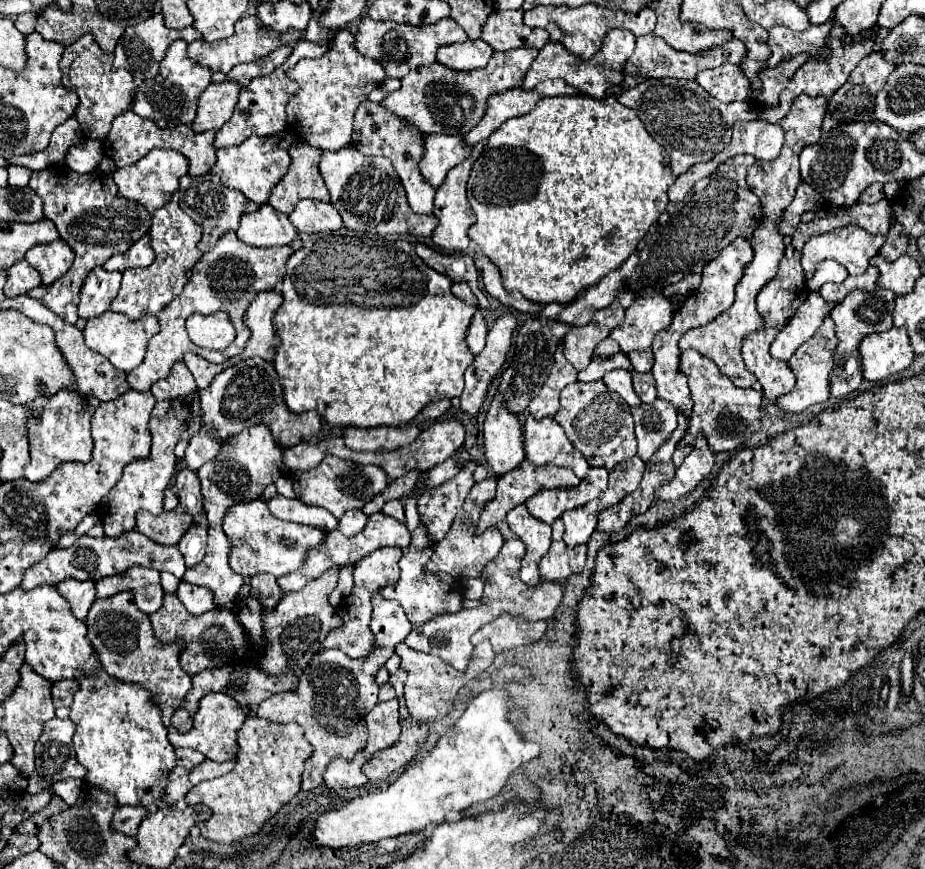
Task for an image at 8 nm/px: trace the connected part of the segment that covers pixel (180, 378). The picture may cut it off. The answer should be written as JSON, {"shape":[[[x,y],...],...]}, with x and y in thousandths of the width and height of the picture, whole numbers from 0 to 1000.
{"shape":[[[190,418],[190,422],[186,422],[182,436],[175,436],[173,441],[166,441],[164,443],[164,455],[169,459],[186,461],[186,459],[192,459],[197,455],[210,452],[212,448],[214,448],[212,445],[212,438],[205,432],[203,422],[199,418]]]}

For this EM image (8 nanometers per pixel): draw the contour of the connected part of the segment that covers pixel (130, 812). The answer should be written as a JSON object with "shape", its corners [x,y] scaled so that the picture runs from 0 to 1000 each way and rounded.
{"shape":[[[128,929],[128,933],[121,940],[121,954],[128,959],[134,959],[138,963],[145,963],[149,956],[151,945],[156,942],[156,933],[151,933],[151,929]]]}

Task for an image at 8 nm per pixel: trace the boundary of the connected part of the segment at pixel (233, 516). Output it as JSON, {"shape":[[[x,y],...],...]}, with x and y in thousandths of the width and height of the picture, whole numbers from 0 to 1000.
{"shape":[[[283,574],[251,581],[242,593],[242,613],[246,613],[253,627],[249,636],[249,652],[264,664],[272,664],[277,659],[294,659],[296,664],[305,664],[322,657],[329,650],[333,634],[352,623],[352,613],[342,606],[298,597]]]}

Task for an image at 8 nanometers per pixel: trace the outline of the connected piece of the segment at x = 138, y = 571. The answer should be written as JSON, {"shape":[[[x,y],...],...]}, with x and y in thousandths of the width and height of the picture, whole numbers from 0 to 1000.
{"shape":[[[143,652],[134,662],[121,662],[121,664],[112,664],[104,669],[106,687],[121,687],[132,680],[143,680],[147,699],[160,708],[171,703],[177,689],[173,659],[164,655]]]}

